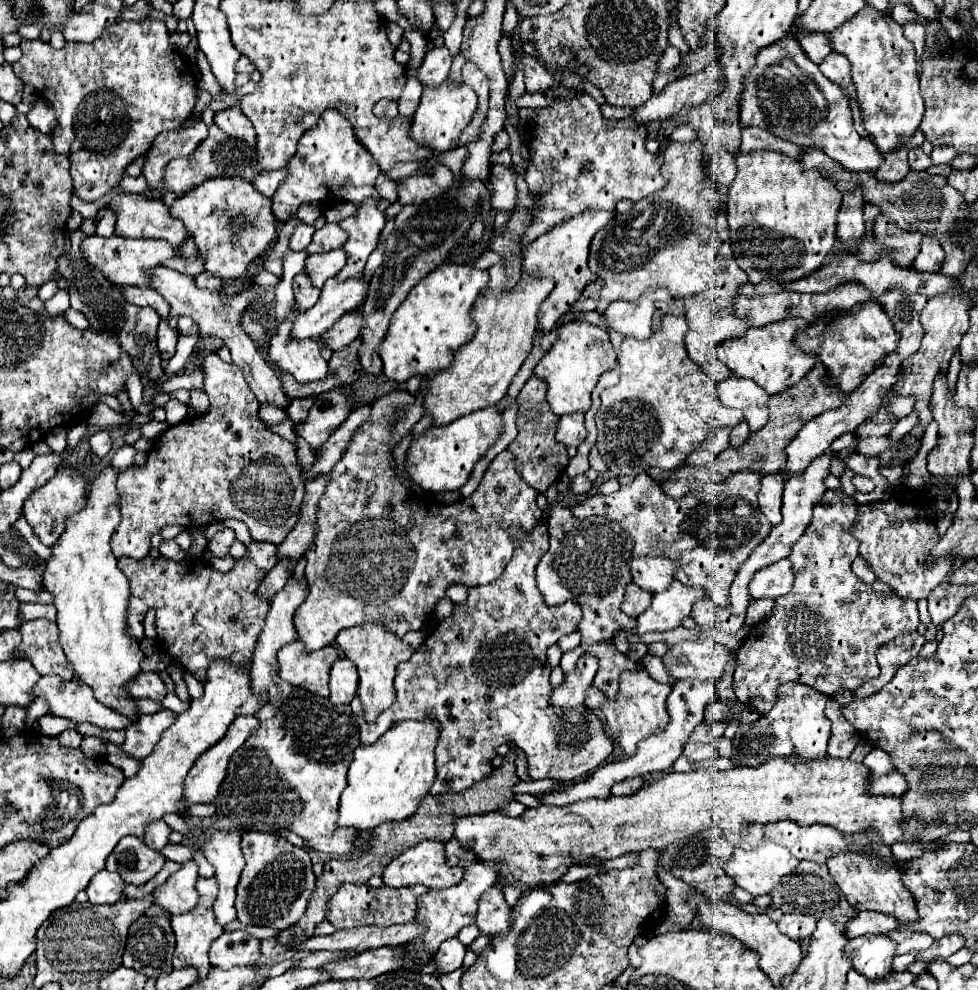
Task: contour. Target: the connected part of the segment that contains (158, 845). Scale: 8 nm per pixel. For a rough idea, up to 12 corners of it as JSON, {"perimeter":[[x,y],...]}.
{"perimeter":[[152,821],[146,845],[162,849],[172,829],[164,821]]}

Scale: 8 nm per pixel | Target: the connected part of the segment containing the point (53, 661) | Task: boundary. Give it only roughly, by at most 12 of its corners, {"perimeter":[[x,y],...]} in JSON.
{"perimeter":[[24,621],[16,657],[40,675],[74,671],[58,645],[54,621]]}

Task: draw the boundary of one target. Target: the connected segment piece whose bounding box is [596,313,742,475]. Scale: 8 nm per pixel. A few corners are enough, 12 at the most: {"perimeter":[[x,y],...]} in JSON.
{"perimeter":[[684,315],[626,337],[600,395],[614,475],[672,471],[738,425],[690,361]]}

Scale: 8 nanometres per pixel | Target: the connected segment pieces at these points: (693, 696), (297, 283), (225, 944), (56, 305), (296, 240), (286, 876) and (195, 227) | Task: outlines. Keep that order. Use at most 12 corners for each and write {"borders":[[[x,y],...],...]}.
{"borders":[[[716,681],[676,683],[670,725],[632,757],[542,795],[548,805],[610,797],[614,781],[670,769],[716,697]],[[306,271],[294,277],[294,297],[300,311],[310,309],[320,289]],[[226,931],[210,947],[222,969],[254,965],[260,939]],[[58,289],[44,303],[50,319],[62,315],[70,303],[68,293]],[[300,223],[290,237],[292,251],[304,251],[312,241],[314,227]],[[244,833],[238,921],[286,929],[316,885],[308,851]],[[238,177],[210,179],[170,213],[204,269],[244,277],[280,227],[272,199]]]}

